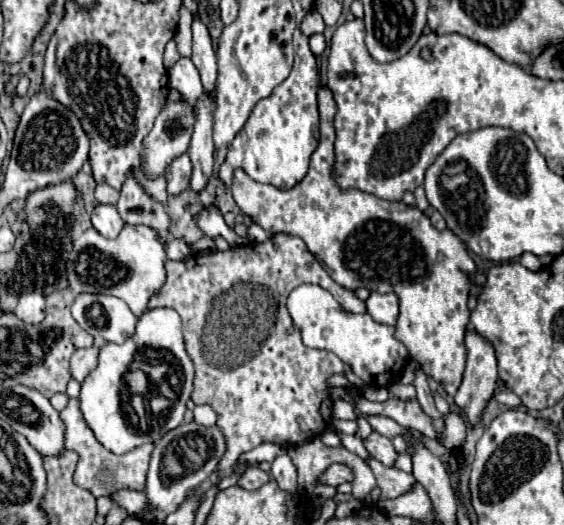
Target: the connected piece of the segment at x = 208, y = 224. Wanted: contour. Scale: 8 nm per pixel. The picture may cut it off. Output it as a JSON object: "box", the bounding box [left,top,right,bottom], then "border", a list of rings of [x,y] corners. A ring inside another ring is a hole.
{"box":[198,205,248,247],"border":[[[210,205],[210,207],[204,207],[202,211],[200,211],[200,215],[198,215],[198,227],[200,227],[200,231],[206,235],[206,237],[218,237],[218,235],[222,235],[232,247],[234,245],[244,245],[244,243],[248,243],[248,241],[244,241],[242,237],[238,237],[226,223],[224,223],[224,217],[222,217],[222,213],[214,207],[214,205]]]}

